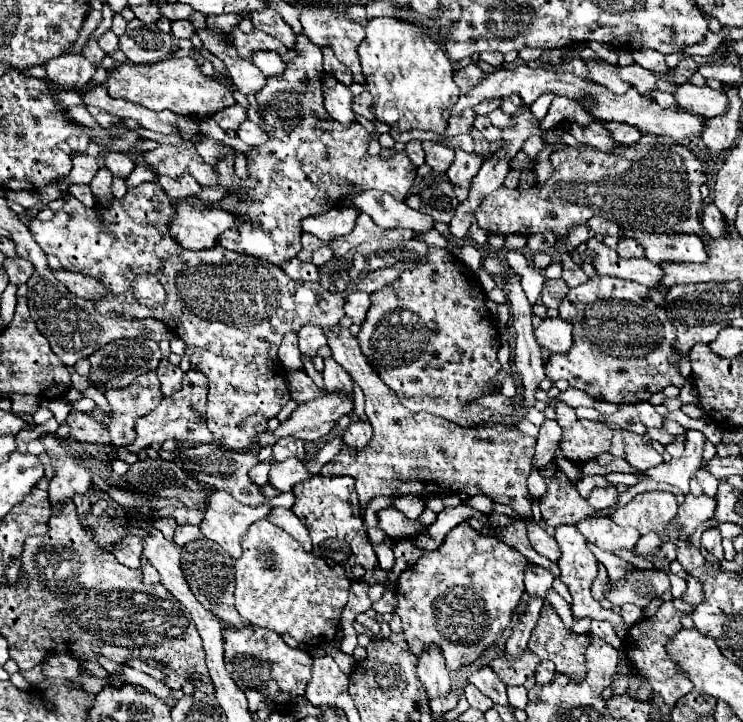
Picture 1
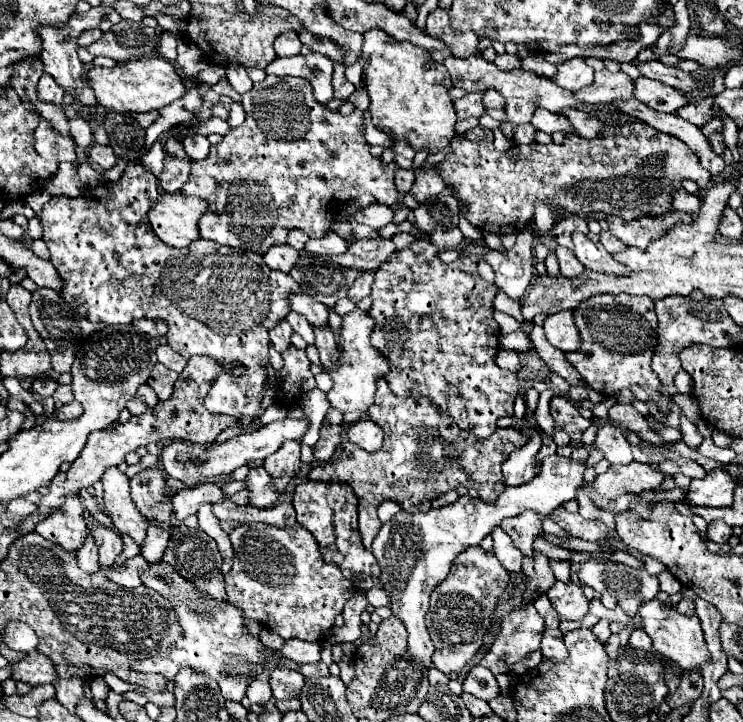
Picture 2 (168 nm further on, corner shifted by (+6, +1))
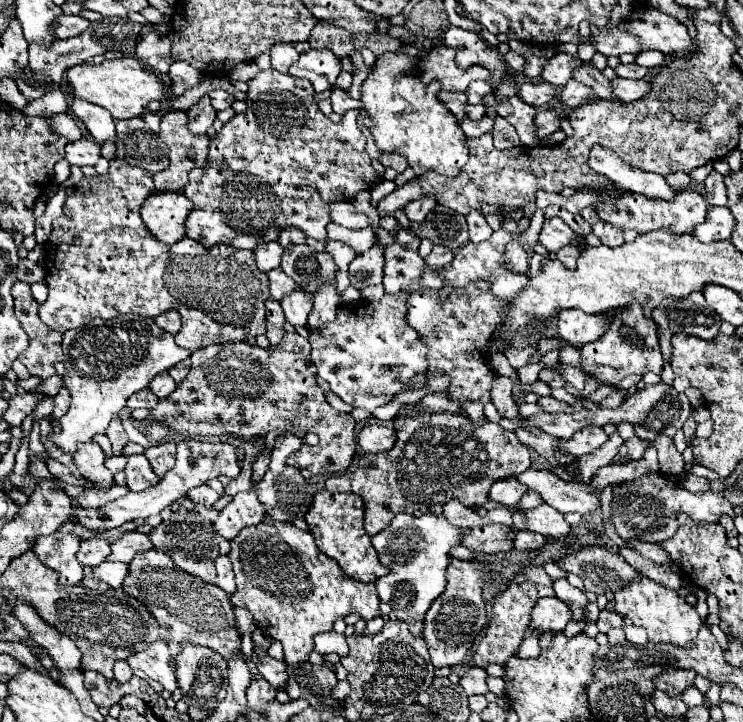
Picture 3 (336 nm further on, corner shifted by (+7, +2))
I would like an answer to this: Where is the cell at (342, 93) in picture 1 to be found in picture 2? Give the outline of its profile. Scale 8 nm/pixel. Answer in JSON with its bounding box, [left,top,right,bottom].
[264,53,334,105]

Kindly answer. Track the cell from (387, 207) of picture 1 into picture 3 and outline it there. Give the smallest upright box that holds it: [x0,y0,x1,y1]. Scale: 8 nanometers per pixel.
[329,202,369,230]

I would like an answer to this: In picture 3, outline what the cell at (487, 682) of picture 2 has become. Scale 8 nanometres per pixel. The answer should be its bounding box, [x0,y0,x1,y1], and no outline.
[461,666,489,696]

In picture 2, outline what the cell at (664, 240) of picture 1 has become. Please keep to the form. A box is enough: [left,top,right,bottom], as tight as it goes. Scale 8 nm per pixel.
[606,211,692,247]

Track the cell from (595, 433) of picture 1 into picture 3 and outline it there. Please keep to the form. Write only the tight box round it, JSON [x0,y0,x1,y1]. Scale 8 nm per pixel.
[537,398,573,412]

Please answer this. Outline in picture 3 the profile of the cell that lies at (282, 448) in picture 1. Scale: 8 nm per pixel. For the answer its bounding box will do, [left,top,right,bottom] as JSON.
[257,434,313,524]

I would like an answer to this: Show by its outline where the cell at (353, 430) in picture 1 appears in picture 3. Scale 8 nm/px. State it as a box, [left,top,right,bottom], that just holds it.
[357,424,397,454]

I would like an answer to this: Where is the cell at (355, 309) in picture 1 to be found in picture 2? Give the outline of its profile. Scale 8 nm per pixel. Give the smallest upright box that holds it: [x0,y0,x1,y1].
[348,275,374,303]

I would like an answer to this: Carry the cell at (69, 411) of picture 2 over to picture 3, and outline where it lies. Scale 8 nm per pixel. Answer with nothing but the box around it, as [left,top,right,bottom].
[53,388,71,418]

